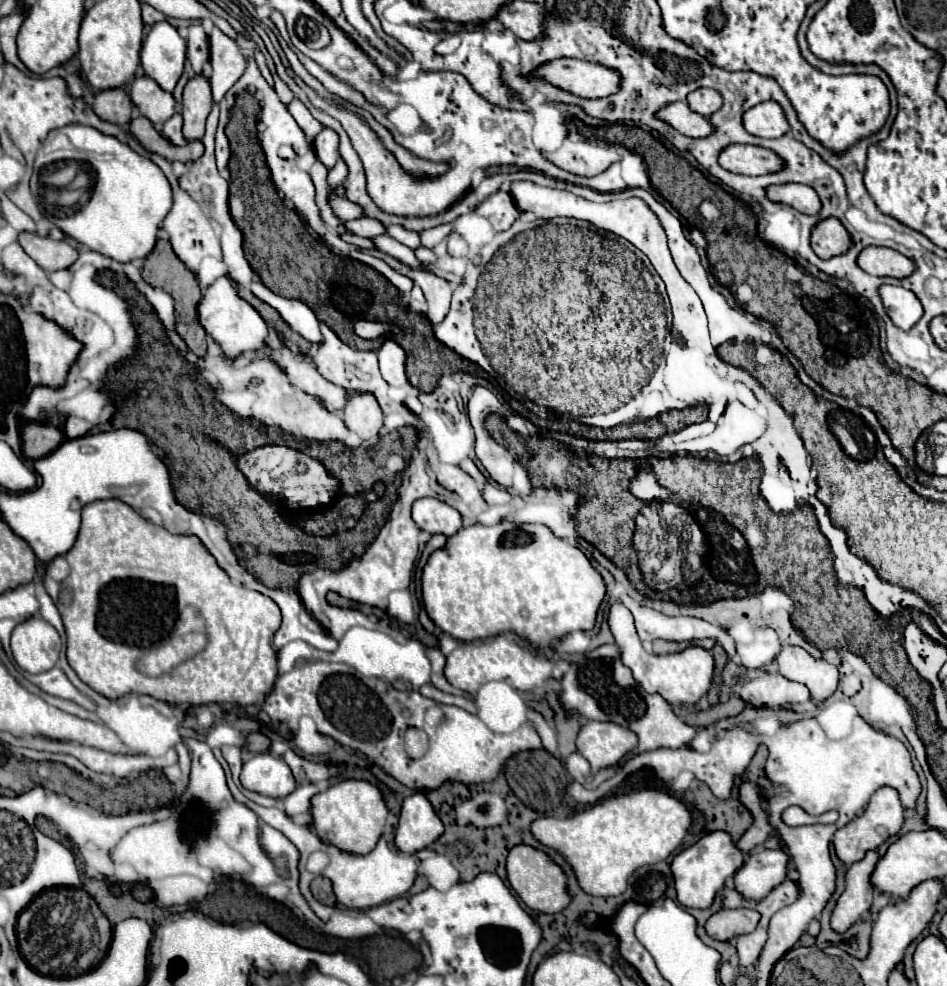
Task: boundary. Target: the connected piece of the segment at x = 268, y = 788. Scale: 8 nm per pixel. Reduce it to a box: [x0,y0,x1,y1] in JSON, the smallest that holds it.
[240,752,296,798]

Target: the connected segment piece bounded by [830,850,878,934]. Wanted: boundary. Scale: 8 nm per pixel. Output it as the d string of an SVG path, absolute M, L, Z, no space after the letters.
M870 850L860 862L854 862L848 868L846 890L838 898L830 916L830 926L834 932L838 934L846 932L854 922L860 920L864 912L868 912L874 894L874 888L870 884L870 874L874 872L876 862L878 862L878 854Z

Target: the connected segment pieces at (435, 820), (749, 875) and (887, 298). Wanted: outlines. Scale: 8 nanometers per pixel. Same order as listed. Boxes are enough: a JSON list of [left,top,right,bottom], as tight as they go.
[[394,792,444,854],[734,850,788,900],[878,284,924,330]]

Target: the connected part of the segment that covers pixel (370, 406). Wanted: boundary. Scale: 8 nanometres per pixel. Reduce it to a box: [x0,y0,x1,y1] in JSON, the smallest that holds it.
[344,394,382,440]

